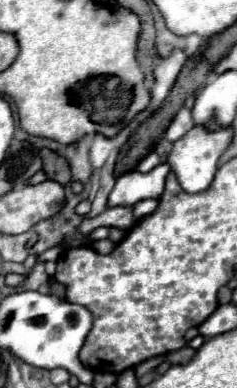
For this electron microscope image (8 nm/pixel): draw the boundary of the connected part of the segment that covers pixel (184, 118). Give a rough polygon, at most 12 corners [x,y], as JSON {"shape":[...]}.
{"shape":[[181,108],[165,138],[177,142],[193,128],[191,110]]}

